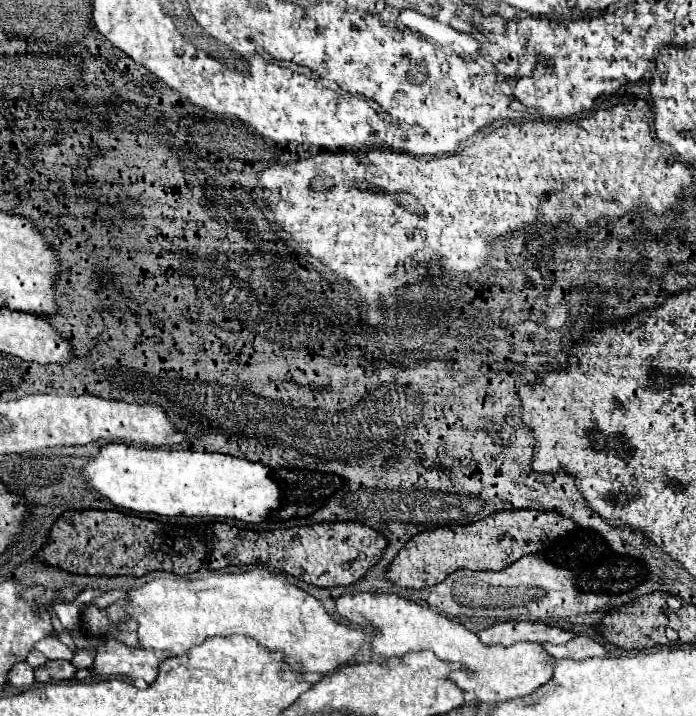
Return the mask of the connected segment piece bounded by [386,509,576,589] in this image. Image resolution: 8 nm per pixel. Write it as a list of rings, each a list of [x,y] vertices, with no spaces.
[[[498,511],[482,521],[470,525],[452,525],[438,527],[414,535],[388,565],[386,577],[400,587],[426,589],[436,583],[442,583],[452,571],[472,569],[472,571],[500,571],[512,561],[518,561],[524,555],[542,551],[558,537],[574,531],[576,523],[554,513],[554,511]]]

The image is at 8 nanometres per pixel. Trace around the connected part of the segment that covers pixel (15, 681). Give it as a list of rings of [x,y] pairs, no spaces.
[[[24,661],[24,663],[16,665],[16,667],[12,667],[12,673],[8,673],[8,681],[14,687],[26,689],[26,687],[34,685],[34,669]]]

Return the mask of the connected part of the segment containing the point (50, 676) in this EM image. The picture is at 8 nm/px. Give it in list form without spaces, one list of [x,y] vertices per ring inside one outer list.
[[[48,661],[46,665],[36,669],[36,681],[38,683],[50,683],[50,681],[70,681],[76,675],[76,667],[72,661]]]

